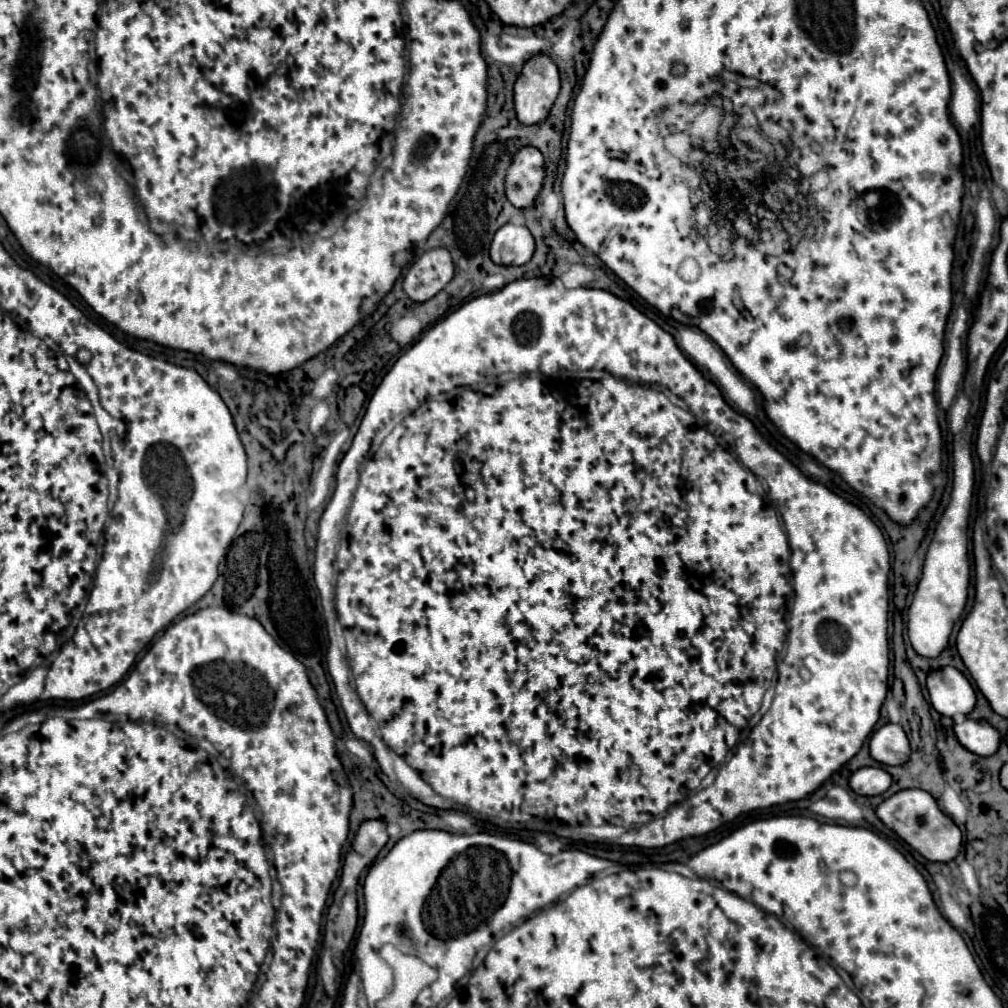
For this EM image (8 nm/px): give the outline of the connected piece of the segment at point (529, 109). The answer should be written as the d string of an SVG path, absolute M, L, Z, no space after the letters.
M547 54L531 56L515 80L513 100L519 122L537 124L545 120L559 94L559 70Z

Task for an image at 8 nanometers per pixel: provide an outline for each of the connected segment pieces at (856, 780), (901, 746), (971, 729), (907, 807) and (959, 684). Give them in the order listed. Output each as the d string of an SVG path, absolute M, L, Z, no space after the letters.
M859 768L851 774L849 786L861 796L879 796L891 786L891 774L883 768Z
M899 724L881 726L869 740L871 756L881 764L905 764L909 760L909 740Z
M971 720L955 724L955 736L957 740L979 756L993 756L999 750L1001 736L995 726L991 726L987 720Z
M901 790L879 804L879 820L897 832L911 848L915 848L929 862L951 862L961 848L961 830L959 826L939 810L935 798L925 790Z
M953 666L931 670L927 690L933 708L943 716L969 714L975 708L975 690L969 680Z

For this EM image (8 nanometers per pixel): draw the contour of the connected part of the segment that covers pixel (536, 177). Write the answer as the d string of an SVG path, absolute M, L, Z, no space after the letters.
M525 146L515 156L505 176L505 196L515 208L527 208L533 204L537 192L543 186L545 170L543 156L537 148Z

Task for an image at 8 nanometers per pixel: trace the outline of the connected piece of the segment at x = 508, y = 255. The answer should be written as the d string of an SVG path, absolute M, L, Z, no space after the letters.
M505 224L491 242L491 260L501 266L523 266L533 256L535 242L525 226Z

